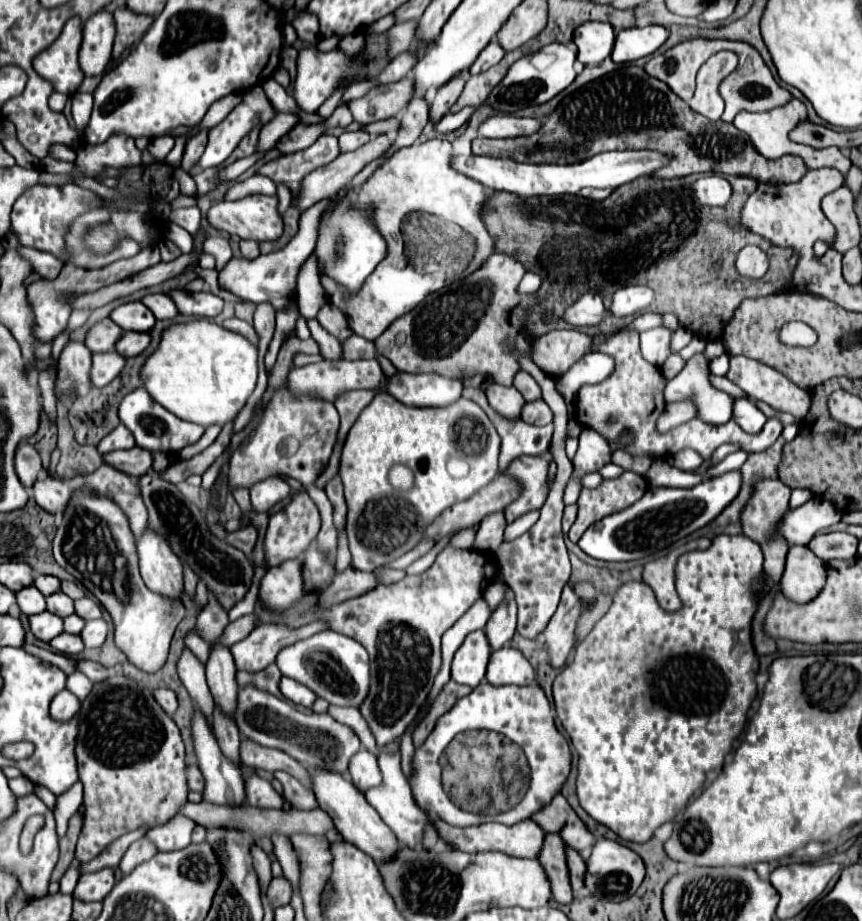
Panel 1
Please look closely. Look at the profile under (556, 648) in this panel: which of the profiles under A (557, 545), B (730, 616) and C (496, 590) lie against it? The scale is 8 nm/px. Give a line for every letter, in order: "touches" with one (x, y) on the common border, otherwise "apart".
A: touches (555, 610)
B: touches (569, 658)
C: apart

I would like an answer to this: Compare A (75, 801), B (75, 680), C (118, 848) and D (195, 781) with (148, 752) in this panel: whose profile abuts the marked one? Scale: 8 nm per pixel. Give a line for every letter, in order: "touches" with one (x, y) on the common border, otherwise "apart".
A: touches (82, 793)
B: touches (88, 694)
C: touches (113, 841)
D: touches (186, 777)

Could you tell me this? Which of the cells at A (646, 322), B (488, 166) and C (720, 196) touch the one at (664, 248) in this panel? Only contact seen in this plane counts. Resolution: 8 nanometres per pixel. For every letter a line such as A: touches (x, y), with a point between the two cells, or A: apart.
A: touches (654, 312)
B: touches (534, 195)
C: touches (708, 206)

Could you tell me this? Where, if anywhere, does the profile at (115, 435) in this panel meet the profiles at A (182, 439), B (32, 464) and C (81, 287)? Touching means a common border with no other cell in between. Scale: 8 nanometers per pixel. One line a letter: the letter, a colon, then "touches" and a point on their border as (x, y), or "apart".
A: touches (130, 431)
B: apart
C: apart

